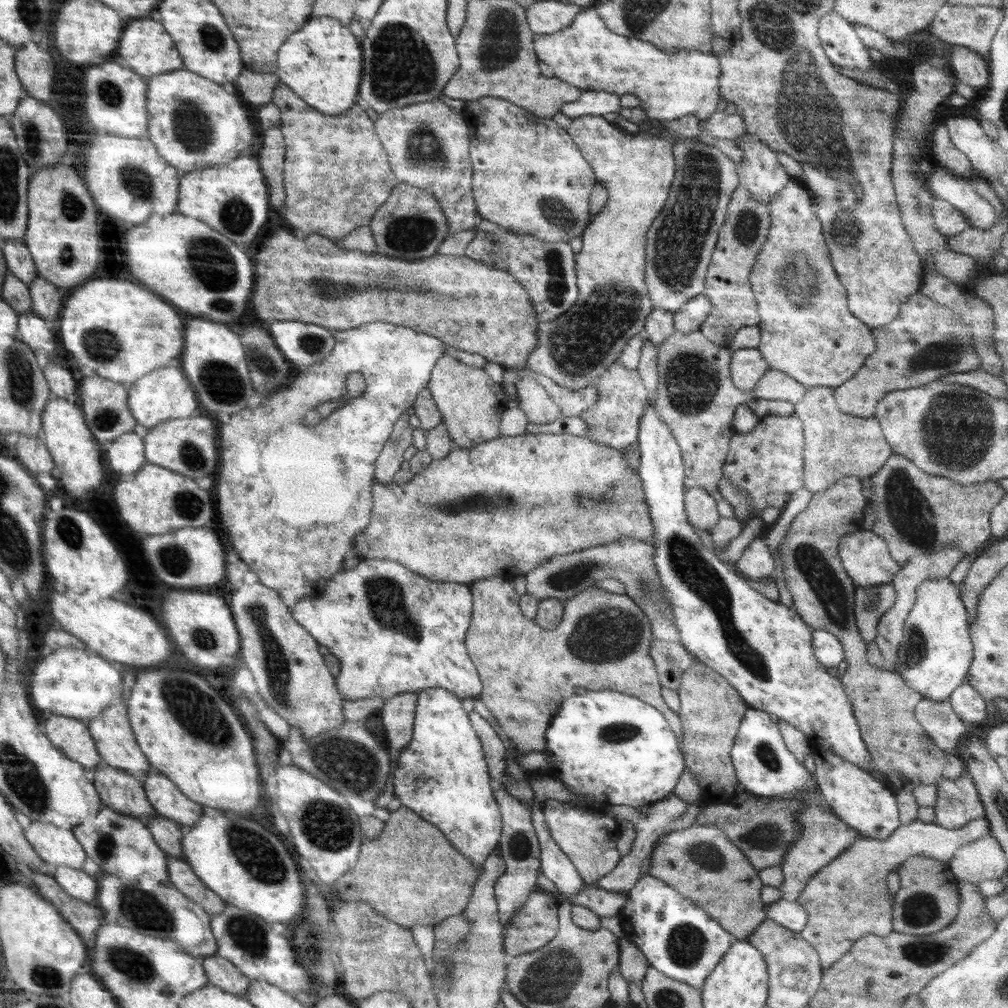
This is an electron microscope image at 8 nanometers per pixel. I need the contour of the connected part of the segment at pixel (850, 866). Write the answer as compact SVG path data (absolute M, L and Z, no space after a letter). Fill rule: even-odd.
M984 817L972 820L959 829L917 819L906 826L900 825L884 840L861 835L843 853L836 855L808 879L797 898L797 903L808 913L808 922L799 933L816 950L822 969L827 969L846 955L865 934L886 936L893 931L893 908L886 883L891 870L896 870L911 856L949 861L957 848L989 832L989 822Z

